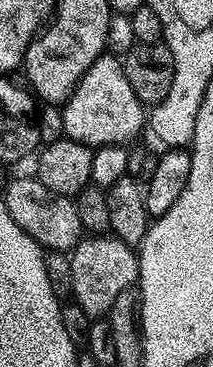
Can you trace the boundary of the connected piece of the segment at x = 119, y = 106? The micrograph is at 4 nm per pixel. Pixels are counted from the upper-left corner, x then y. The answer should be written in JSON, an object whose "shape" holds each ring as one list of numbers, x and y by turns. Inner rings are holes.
{"shape":[[104,53,84,73,80,85,72,93,72,97,67,99,62,107,62,116,64,117,64,129,66,130,65,138,74,139,77,143,84,143,91,149,107,147,108,145,130,145,130,142,137,137,141,131,144,131,144,105,132,93,132,85,128,85,128,77,122,68,122,59,117,55]]}

